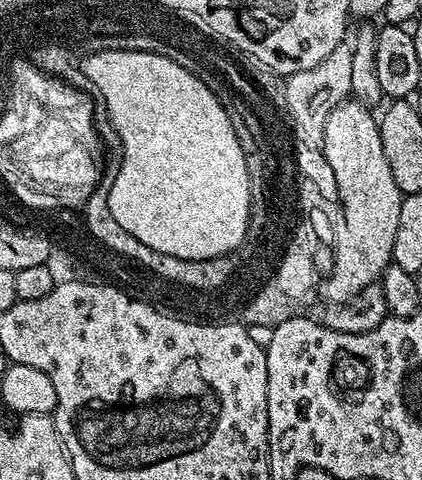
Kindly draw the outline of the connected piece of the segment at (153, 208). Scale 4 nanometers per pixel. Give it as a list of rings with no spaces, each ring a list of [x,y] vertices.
[[[139,48],[133,50],[100,50],[97,54],[89,53],[84,60],[84,71],[90,76],[98,89],[106,96],[107,107],[110,108],[110,119],[118,130],[125,148],[125,159],[122,160],[122,168],[118,176],[114,176],[114,184],[110,188],[110,212],[114,220],[118,220],[121,228],[126,228],[134,240],[142,240],[146,248],[154,248],[154,252],[162,252],[166,256],[178,256],[182,260],[210,260],[231,255],[231,250],[236,250],[247,239],[248,218],[251,212],[251,184],[248,179],[246,150],[240,146],[239,136],[235,134],[231,126],[231,120],[227,112],[223,110],[222,103],[216,98],[213,91],[195,77],[181,64],[168,59],[165,55],[155,54],[154,51],[142,51]]]

